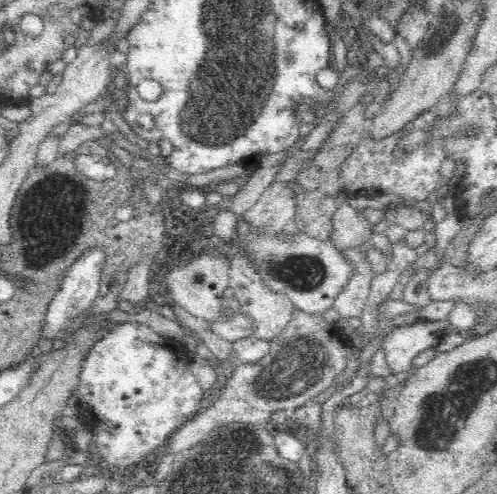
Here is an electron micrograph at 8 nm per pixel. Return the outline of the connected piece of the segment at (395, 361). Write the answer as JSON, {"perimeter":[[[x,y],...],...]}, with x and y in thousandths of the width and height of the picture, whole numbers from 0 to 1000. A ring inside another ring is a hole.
{"perimeter":[[[903,644],[863,650],[839,646],[831,656],[805,658],[789,664],[771,682],[771,711],[789,755],[823,751],[829,729],[847,711],[875,702],[887,674],[913,666]]]}

